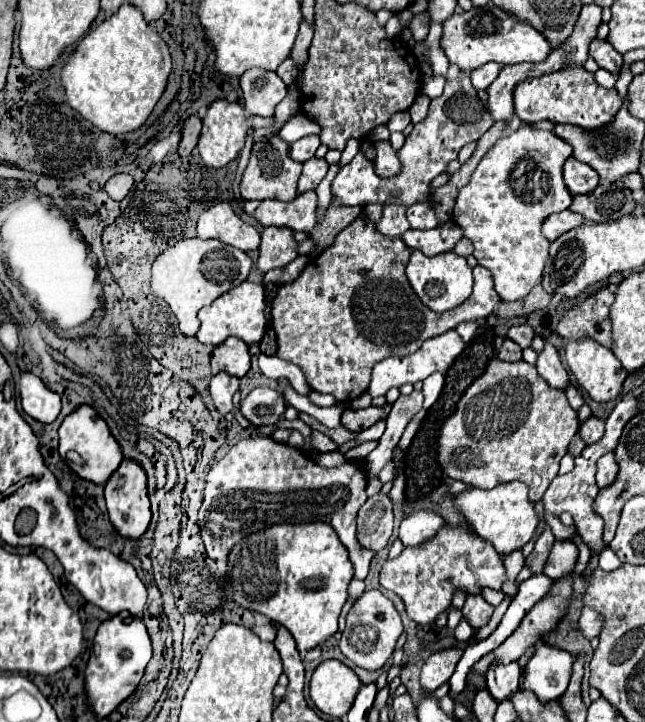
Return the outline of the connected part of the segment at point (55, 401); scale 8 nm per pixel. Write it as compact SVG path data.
M22 371L20 397L24 413L38 419L40 423L52 423L60 413L60 395L30 371Z

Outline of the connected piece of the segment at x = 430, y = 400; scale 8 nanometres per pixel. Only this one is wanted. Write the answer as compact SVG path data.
M434 373L423 381L422 393L424 394L423 408L429 409L440 397L444 386L445 376Z

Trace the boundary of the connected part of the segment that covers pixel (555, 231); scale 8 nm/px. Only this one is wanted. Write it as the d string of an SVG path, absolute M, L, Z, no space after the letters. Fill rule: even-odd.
M566 209L566 211L562 211L562 213L554 213L554 215L546 217L546 221L542 223L542 235L544 235L548 241L554 241L554 239L558 239L562 233L566 233L566 231L570 231L570 229L582 225L582 223L584 223L582 215L578 215L578 213L570 211L570 209Z

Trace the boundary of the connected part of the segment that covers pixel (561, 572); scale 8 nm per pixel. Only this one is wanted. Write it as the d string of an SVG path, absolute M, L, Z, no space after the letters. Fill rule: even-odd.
M572 539L556 541L552 551L550 551L548 563L544 567L544 575L552 577L552 579L560 579L560 577L564 577L564 575L574 571L576 561L578 561L578 547L576 547L576 543Z

